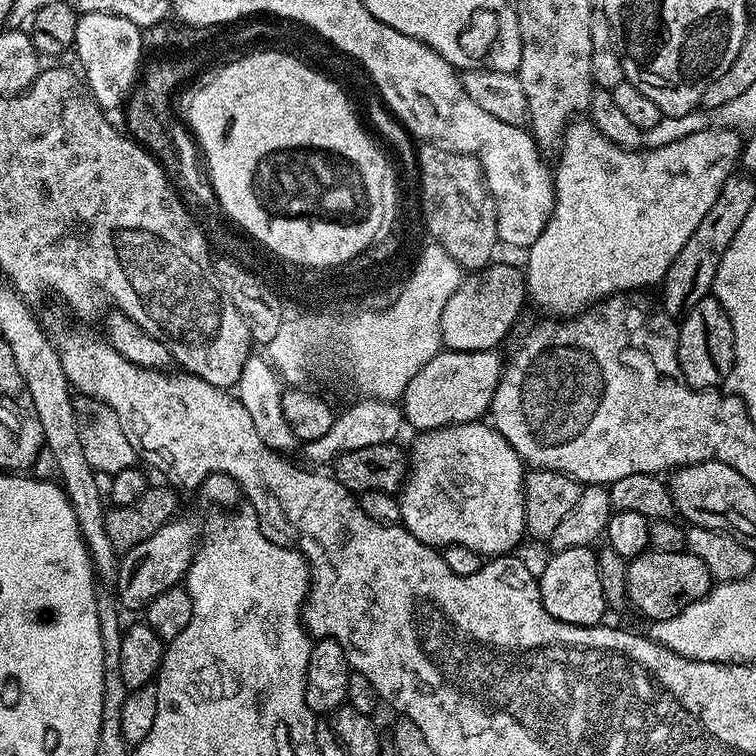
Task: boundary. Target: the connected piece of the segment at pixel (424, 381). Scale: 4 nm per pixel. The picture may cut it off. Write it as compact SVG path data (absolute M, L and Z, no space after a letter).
M442 350L404 387L402 405L404 416L416 430L445 428L451 424L470 424L492 407L494 390L500 381L502 356L493 350L487 352L454 352Z

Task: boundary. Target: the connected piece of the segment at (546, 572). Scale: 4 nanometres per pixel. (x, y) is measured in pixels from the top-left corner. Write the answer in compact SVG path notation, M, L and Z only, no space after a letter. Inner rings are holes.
M591 547L571 548L549 555L548 565L539 569L540 597L542 606L550 618L561 620L574 626L595 628L606 613L602 578L598 574L597 553Z

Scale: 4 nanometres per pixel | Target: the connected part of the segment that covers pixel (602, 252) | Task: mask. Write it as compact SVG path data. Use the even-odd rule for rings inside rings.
M577 119L564 133L562 145L559 147L560 161L554 164L554 183L556 185L556 202L552 217L546 222L542 234L532 244L528 245L528 266L526 265L527 299L532 300L538 307L544 308L545 313L556 318L568 318L579 313L585 306L591 305L597 300L605 300L607 296L627 294L637 290L648 290L651 284L659 285L664 275L670 270L674 258L678 258L678 250L686 246L686 238L698 230L698 222L706 218L706 210L714 206L714 198L722 190L728 176L733 175L732 168L742 156L742 136L739 131L723 126L709 126L700 132L690 134L686 138L678 138L678 142L670 142L666 146L658 146L647 150L633 150L631 148L619 148L610 138L606 138L593 126L591 119Z

